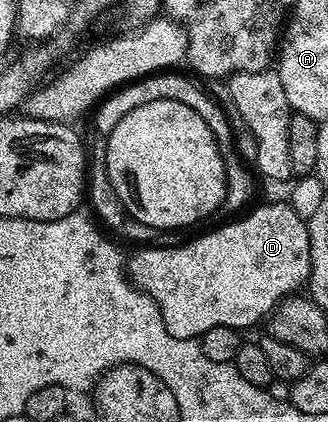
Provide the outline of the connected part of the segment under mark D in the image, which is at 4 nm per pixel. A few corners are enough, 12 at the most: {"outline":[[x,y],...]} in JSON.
{"outline":[[254,205],[128,255],[171,336],[245,332],[308,283],[306,219]]}

